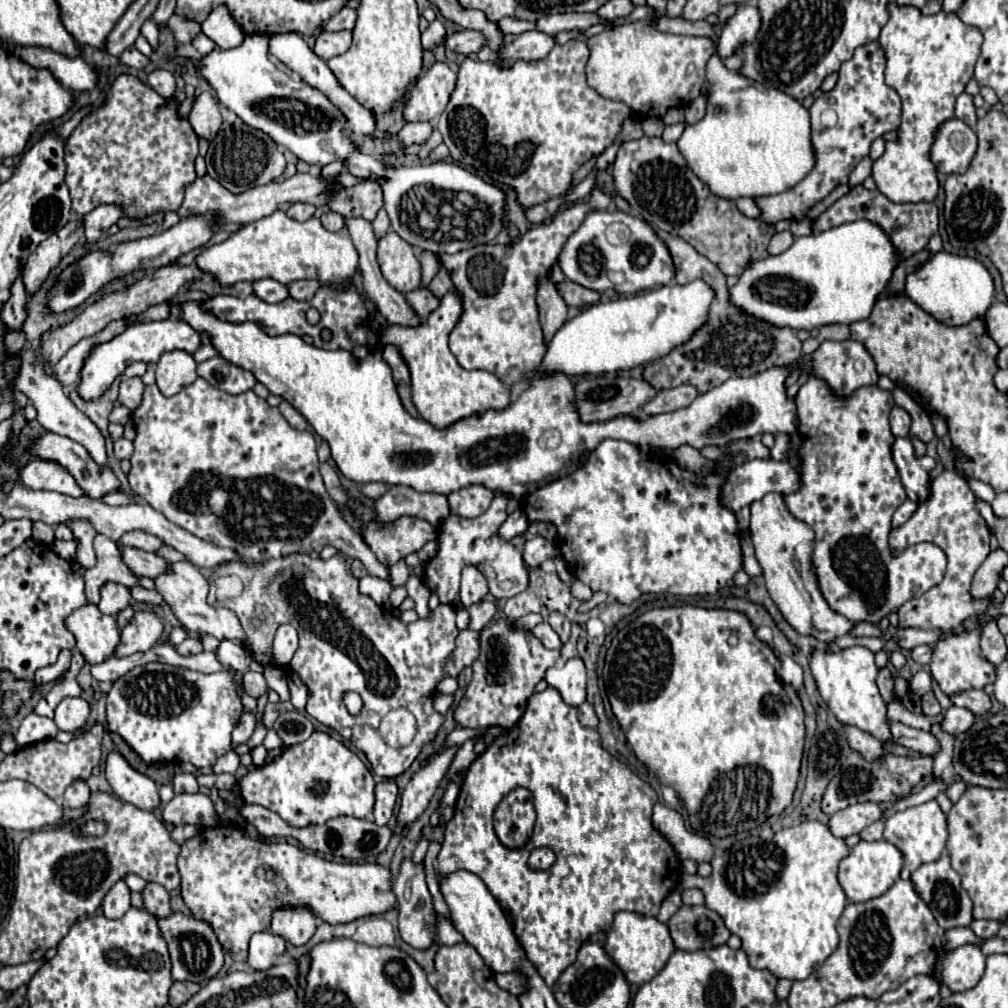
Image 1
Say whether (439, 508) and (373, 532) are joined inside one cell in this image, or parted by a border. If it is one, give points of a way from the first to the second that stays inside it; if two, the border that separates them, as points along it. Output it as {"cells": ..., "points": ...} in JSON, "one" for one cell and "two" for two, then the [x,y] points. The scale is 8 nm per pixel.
{"cells":"two","points":[[372,508],[374,520],[377,520],[380,524],[393,524],[401,519],[401,517],[414,517],[424,519],[431,523],[432,526],[438,528]]}

